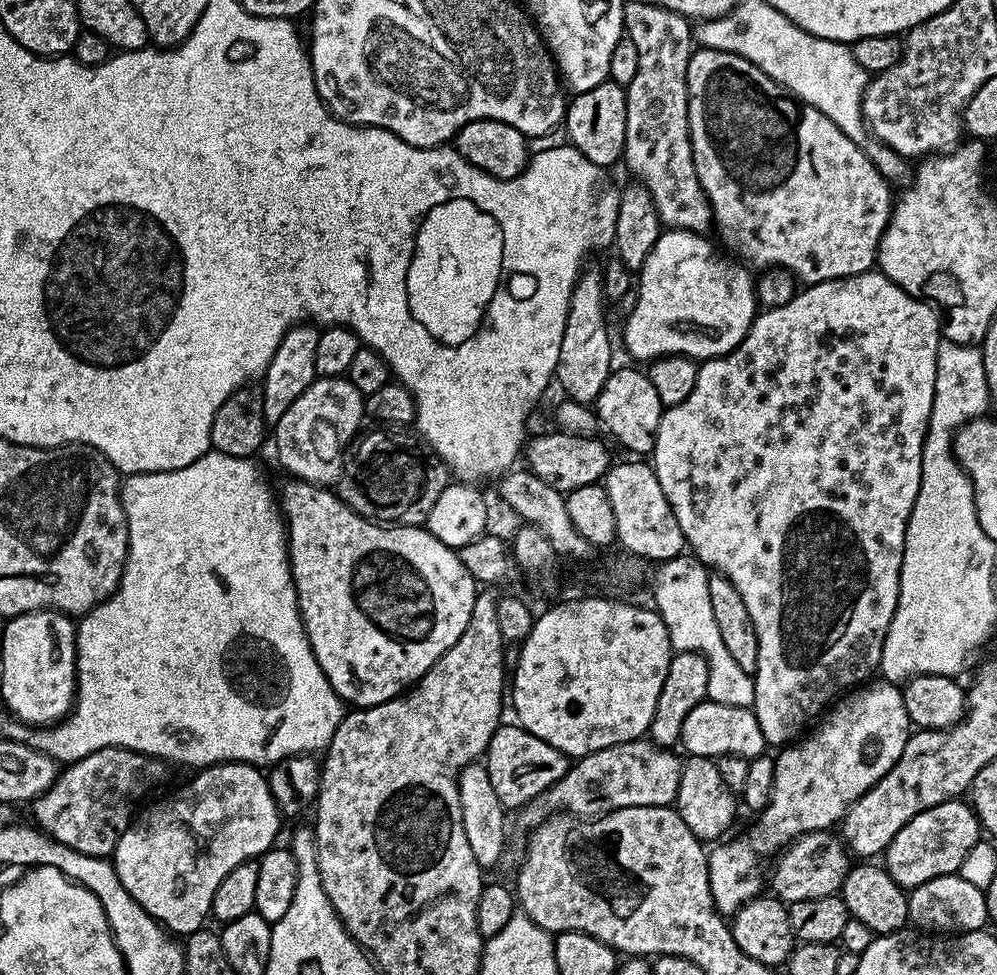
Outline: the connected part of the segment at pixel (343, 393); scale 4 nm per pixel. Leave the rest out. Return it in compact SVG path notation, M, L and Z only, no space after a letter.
M347 375L317 376L310 386L306 386L306 390L302 390L302 394L298 394L295 402L290 402L290 410L286 410L286 414L282 414L282 418L278 418L274 426L276 456L280 459L281 466L289 472L289 477L317 486L339 485L340 476L344 472L343 455L353 443L354 437L361 431L360 423L365 423L366 420L364 397L355 388L354 382L348 380Z

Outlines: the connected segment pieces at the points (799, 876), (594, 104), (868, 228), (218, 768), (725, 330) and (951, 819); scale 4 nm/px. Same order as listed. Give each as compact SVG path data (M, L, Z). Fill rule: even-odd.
M828 830L806 832L796 837L779 853L776 869L770 872L770 888L777 900L785 904L802 902L802 898L834 896L844 885L850 867L850 853L839 839L832 837ZM849 860L849 861L848 861Z
M605 82L594 86L594 90L575 93L571 98L562 121L562 128L568 131L567 143L602 170L607 169L607 164L619 161L624 154L627 91L621 85Z
M697 47L688 63L687 82L688 125L694 154L694 170L698 174L698 182L702 182L702 190L706 194L708 205L712 208L715 231L720 231L725 244L723 247L729 253L737 252L741 256L739 259L745 265L756 270L783 270L804 286L821 284L827 280L845 280L848 276L871 272L877 267L876 252L880 248L880 239L892 216L894 192L883 174L874 166L874 162L866 158L862 148L859 148L850 138L846 138L846 134L842 134L842 130L838 130L838 126L834 126L834 122L830 122L826 114L822 114L814 105L805 104L804 101L796 99L788 89L774 82L774 78L758 70L754 62L738 54L730 54L726 50Z
M225 762L197 772L200 773L185 788L177 790L176 796L161 804L149 803L133 819L122 838L118 838L118 846L110 857L130 898L172 934L197 932L205 927L212 911L214 890L222 886L222 878L240 863L255 860L273 847L282 823L278 806L270 794L267 775L257 765Z
M669 228L661 231L658 242L654 242L646 262L638 269L637 305L622 324L624 348L634 359L651 362L660 356L688 356L703 362L733 352L746 338L748 327L758 315L753 273L739 263L731 264L719 247L708 244L708 238L699 232Z
M960 798L947 800L910 818L910 822L894 834L890 846L883 852L882 864L900 888L911 890L931 879L959 873L963 860L981 840L980 820L971 803Z

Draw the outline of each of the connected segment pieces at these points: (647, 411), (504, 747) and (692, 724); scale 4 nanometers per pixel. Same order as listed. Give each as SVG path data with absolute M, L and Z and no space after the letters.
M617 367L606 378L598 398L594 401L594 415L604 428L628 451L644 458L656 445L658 422L662 418L665 406L650 383L647 371L636 368Z
M501 723L482 757L483 766L490 774L490 786L494 786L494 794L498 794L498 802L502 802L505 810L531 805L547 788L554 787L570 767L570 757L565 752L550 746L550 742L542 742L542 738L530 734L519 723L511 723Z
M711 698L701 700L694 710L686 714L686 720L682 722L679 743L684 744L685 753L688 756L711 756L719 758L721 756L742 756L745 760L750 761L756 756L765 755L766 745L764 735L758 726L758 718L755 711L748 706L737 706L735 704L719 704Z

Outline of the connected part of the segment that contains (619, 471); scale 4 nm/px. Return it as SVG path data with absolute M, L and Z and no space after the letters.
M628 458L625 464L613 463L602 481L610 506L614 510L616 538L625 553L640 557L645 562L672 560L685 551L686 541L674 510L662 494L662 482L658 482L651 463L640 458Z

